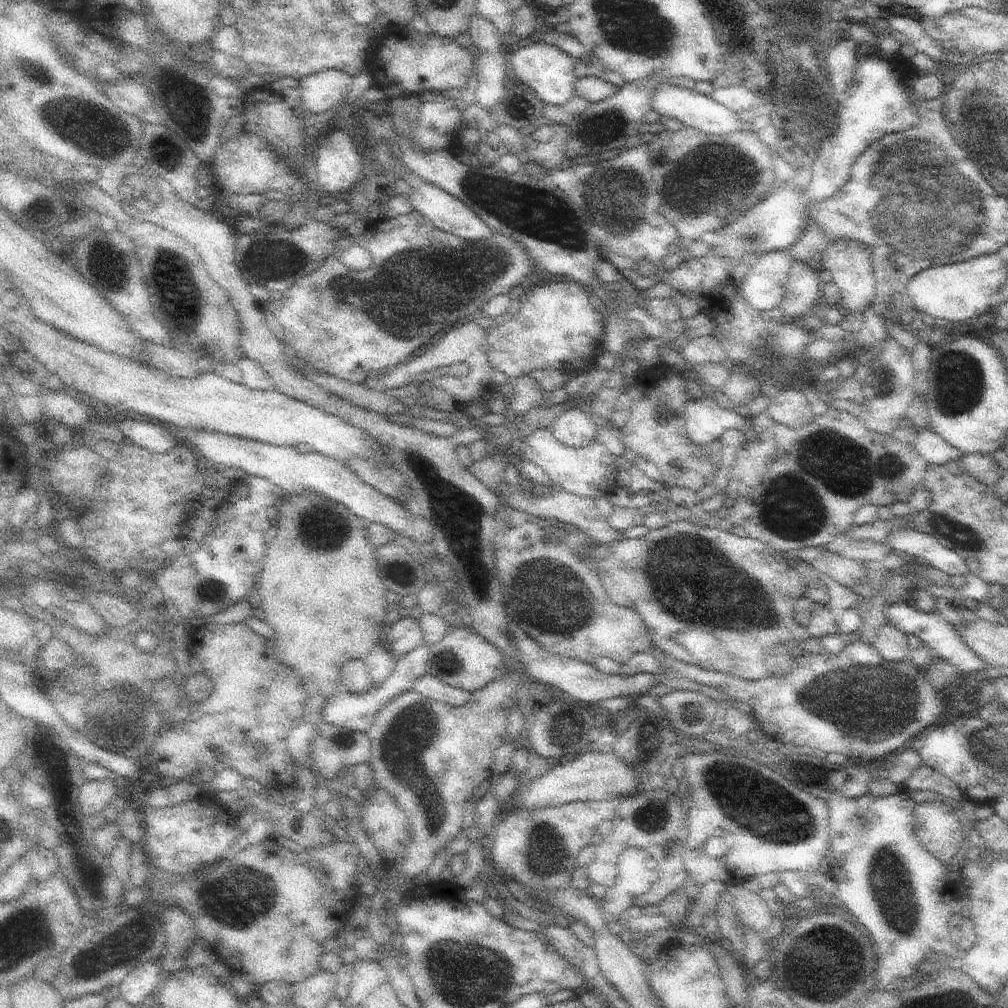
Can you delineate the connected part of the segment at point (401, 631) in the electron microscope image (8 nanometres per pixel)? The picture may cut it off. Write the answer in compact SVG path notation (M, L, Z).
M405 615L395 624L391 624L390 632L383 636L389 650L396 660L425 644L419 620Z

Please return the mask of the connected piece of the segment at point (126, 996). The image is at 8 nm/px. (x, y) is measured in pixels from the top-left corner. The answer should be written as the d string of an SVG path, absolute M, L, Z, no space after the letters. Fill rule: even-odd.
M147 962L133 968L119 984L119 996L130 1006L142 1004L147 996L160 989L165 976L159 962Z

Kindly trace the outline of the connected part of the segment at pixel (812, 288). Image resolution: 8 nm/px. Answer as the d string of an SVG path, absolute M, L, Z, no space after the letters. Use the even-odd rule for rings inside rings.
M796 259L792 262L784 300L780 302L783 320L792 320L808 314L814 304L822 299L822 282L819 275L804 262Z

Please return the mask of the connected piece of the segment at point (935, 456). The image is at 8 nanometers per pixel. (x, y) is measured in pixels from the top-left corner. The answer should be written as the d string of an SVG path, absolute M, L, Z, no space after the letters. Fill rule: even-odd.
M932 428L918 430L917 433L913 445L928 464L945 465L956 462L962 466L962 452L946 442Z

